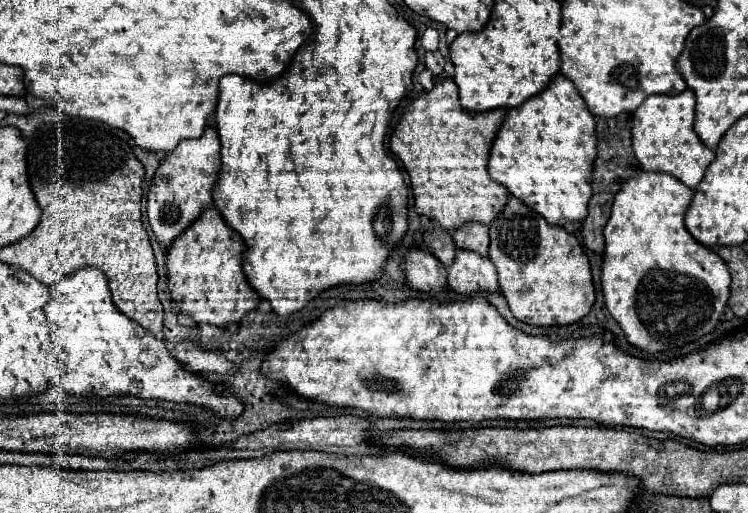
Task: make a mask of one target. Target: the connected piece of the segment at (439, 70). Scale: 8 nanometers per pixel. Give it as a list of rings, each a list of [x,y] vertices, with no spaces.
[[[439,50],[437,52],[427,52],[427,60],[425,62],[427,62],[427,68],[431,68],[435,76],[441,76],[443,74],[445,58],[439,54]]]

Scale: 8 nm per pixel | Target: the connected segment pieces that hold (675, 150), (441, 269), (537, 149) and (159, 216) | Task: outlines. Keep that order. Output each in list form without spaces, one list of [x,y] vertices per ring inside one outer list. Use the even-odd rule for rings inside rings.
[[[691,90],[677,96],[649,96],[633,112],[633,150],[643,170],[667,172],[695,190],[703,180],[707,166],[715,160],[715,152],[707,148],[695,134],[693,112],[695,94]]]
[[[425,250],[405,254],[407,286],[421,292],[441,292],[447,288],[447,268]]]
[[[557,74],[541,94],[509,110],[491,148],[489,174],[495,182],[503,184],[515,198],[519,198],[525,206],[541,214],[547,222],[555,226],[565,226],[567,222],[583,222],[587,216],[587,204],[593,194],[591,174],[595,158],[597,158],[595,116],[587,110],[587,104],[575,90],[575,84],[563,74]]]
[[[207,128],[207,132],[197,140],[179,142],[179,146],[165,156],[159,170],[155,172],[147,194],[147,218],[157,242],[163,248],[169,248],[171,242],[183,234],[191,222],[195,222],[195,216],[213,204],[213,186],[217,182],[217,172],[221,170],[219,148],[221,144],[217,132]]]

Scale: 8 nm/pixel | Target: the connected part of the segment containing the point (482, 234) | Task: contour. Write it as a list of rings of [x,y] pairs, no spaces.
[[[465,224],[459,230],[453,232],[453,240],[457,244],[457,248],[463,250],[471,250],[477,252],[479,256],[487,256],[489,250],[489,228],[485,224]]]

